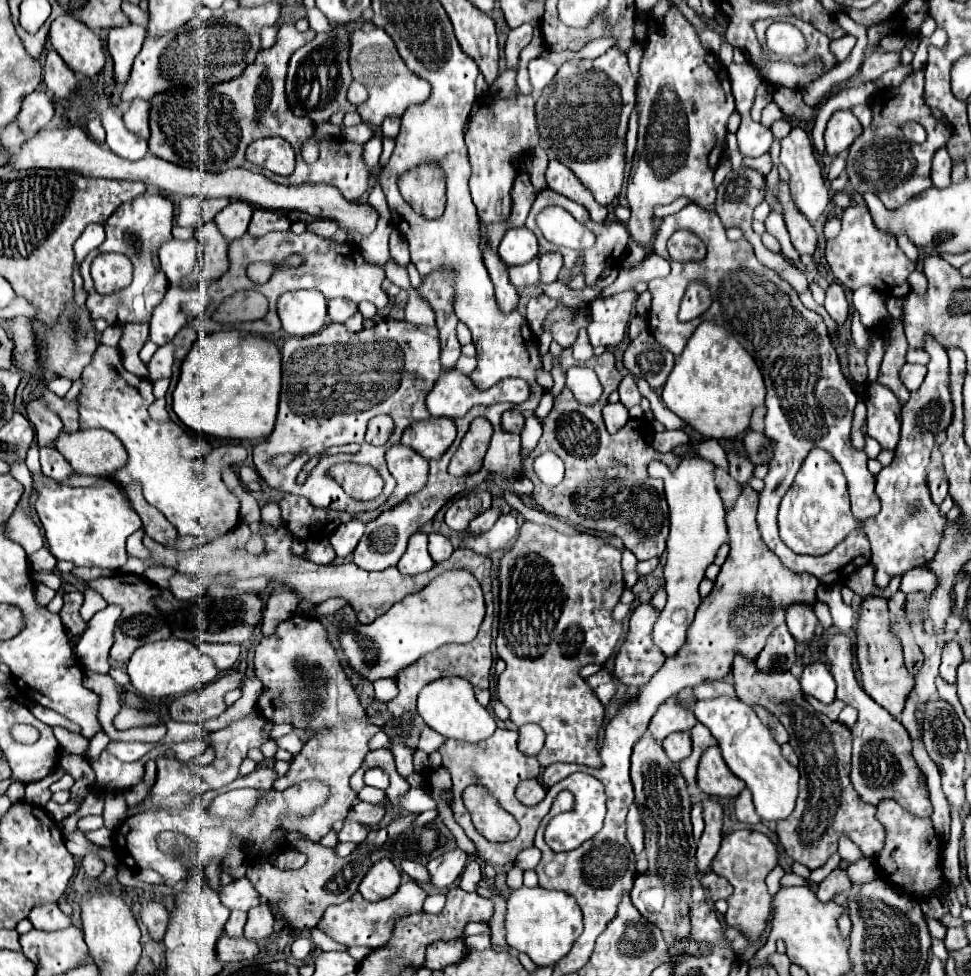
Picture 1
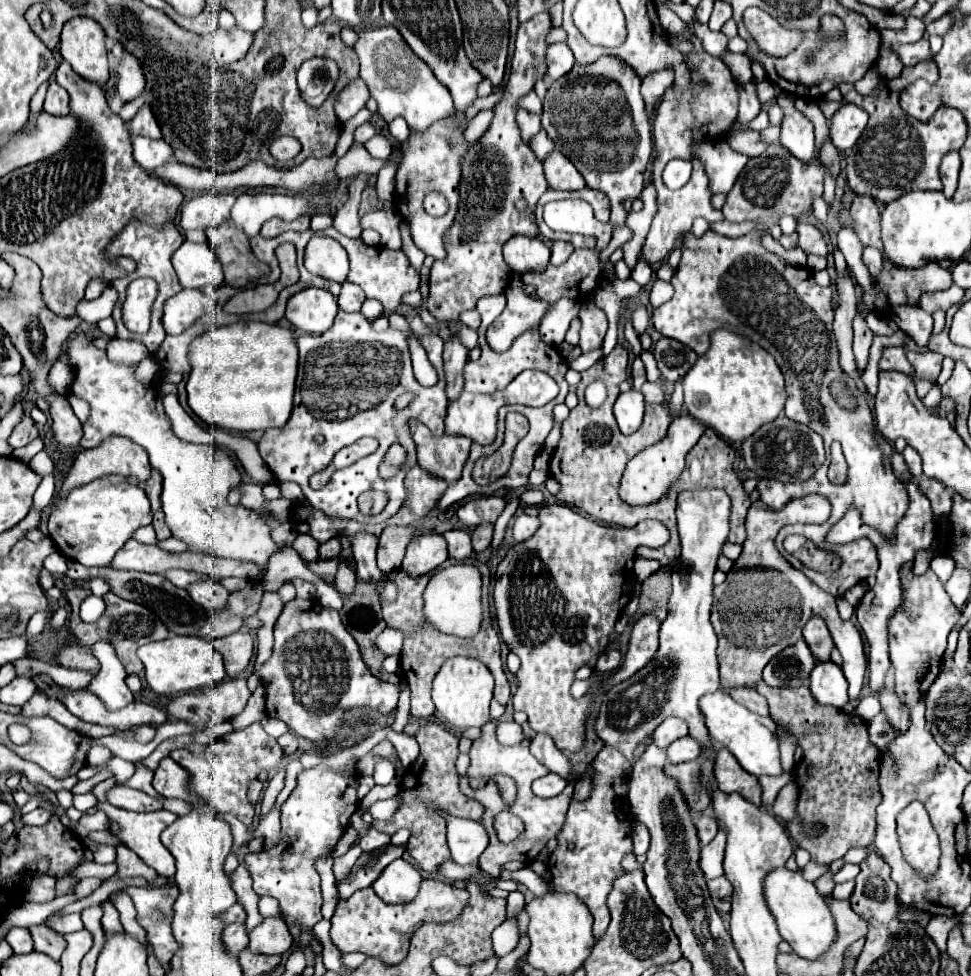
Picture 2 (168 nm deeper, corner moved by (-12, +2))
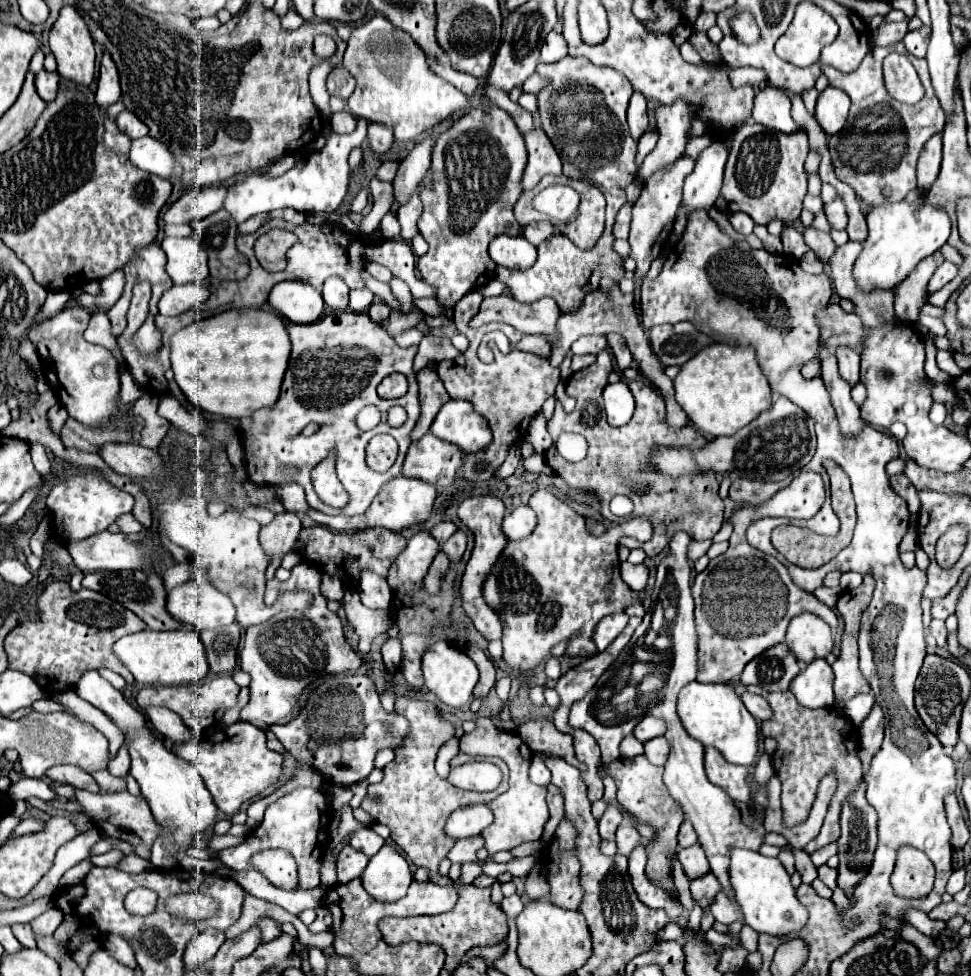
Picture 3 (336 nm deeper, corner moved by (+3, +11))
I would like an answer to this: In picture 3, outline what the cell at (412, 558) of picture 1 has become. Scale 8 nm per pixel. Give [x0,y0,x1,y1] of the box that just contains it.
[388,531,440,595]

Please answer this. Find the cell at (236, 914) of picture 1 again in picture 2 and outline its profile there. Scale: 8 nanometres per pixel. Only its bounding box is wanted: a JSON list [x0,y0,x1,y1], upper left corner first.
[223,924,247,954]

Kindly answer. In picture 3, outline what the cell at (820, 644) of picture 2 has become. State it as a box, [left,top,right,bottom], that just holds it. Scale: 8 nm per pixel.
[786,613,834,663]

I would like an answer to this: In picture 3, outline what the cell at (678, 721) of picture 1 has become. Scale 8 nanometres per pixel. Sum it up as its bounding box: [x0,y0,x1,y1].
[634,715,666,743]

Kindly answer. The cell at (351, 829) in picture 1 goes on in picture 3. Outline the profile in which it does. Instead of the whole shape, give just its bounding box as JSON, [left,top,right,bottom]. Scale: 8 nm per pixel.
[350,827,384,857]

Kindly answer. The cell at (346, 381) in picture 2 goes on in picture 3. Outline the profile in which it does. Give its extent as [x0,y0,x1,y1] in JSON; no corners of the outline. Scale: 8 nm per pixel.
[240,311,420,515]

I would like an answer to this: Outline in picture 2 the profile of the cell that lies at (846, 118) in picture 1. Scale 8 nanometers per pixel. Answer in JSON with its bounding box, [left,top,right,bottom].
[829,102,867,150]

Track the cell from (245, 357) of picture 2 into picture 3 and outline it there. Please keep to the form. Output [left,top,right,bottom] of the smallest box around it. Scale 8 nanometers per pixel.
[170,309,290,419]

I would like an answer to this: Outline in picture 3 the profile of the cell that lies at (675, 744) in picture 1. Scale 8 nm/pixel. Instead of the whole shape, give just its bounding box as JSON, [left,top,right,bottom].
[644,737,670,765]

